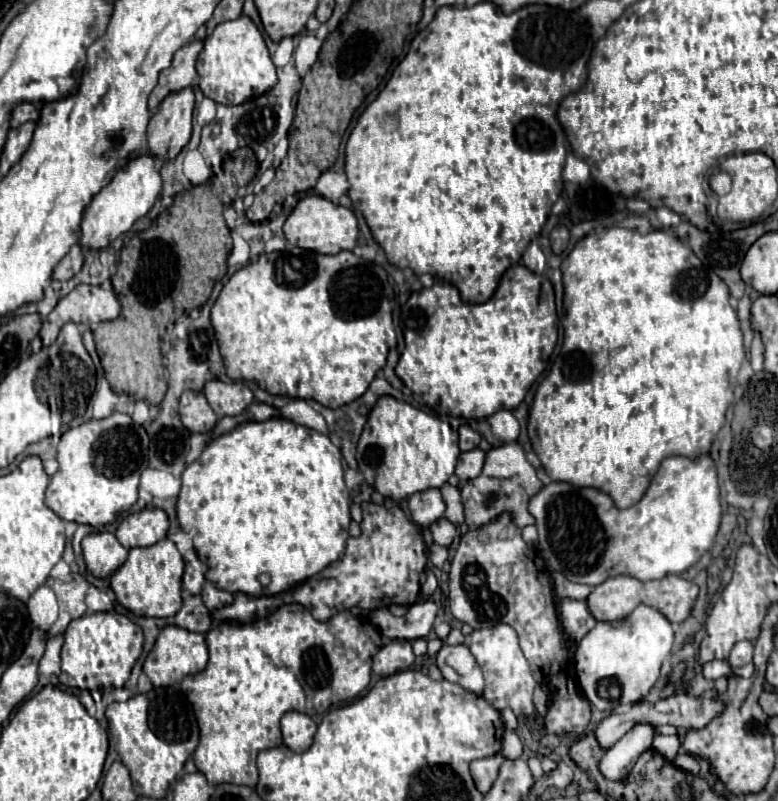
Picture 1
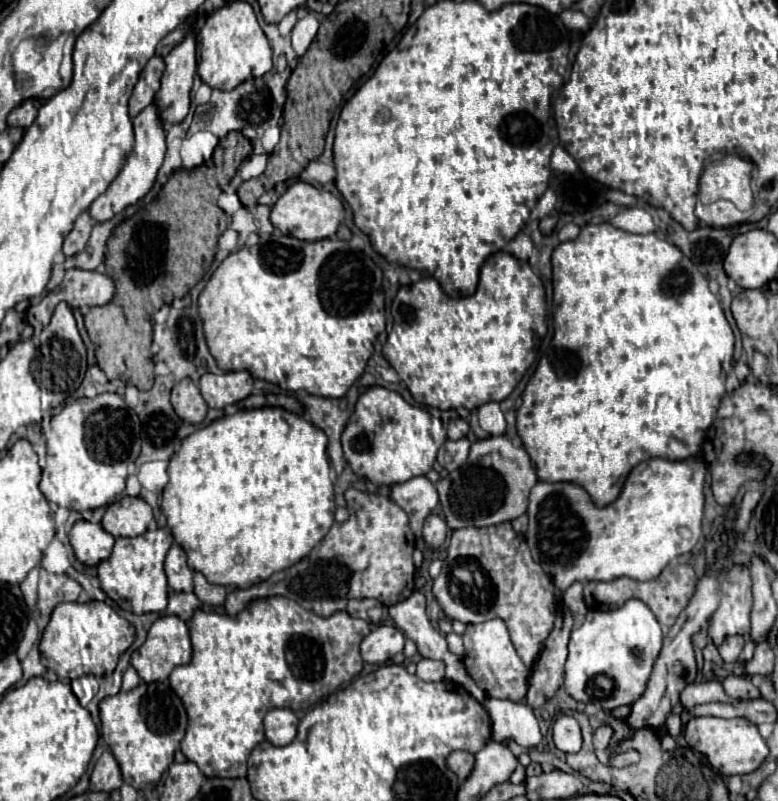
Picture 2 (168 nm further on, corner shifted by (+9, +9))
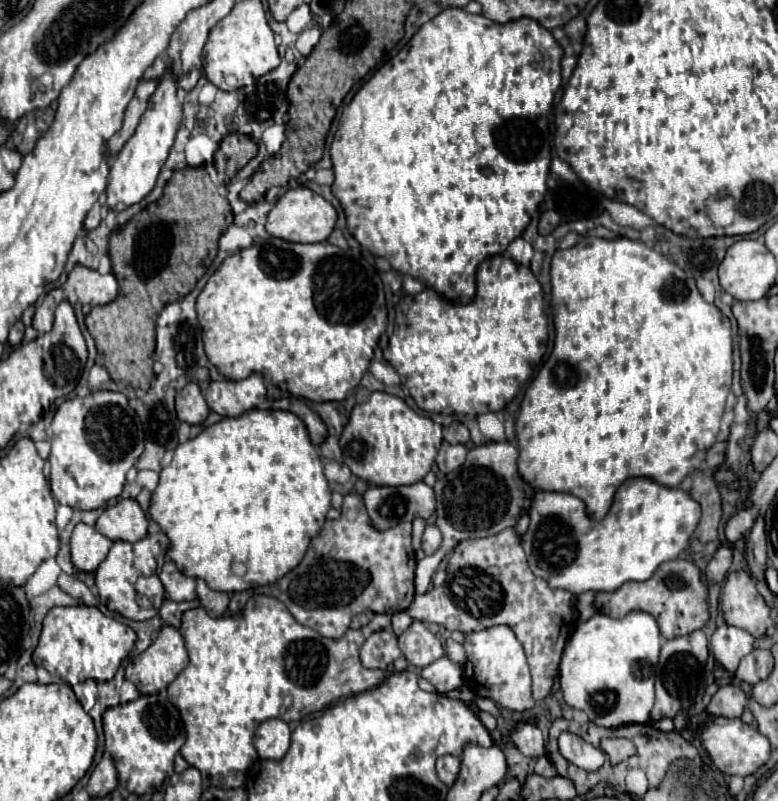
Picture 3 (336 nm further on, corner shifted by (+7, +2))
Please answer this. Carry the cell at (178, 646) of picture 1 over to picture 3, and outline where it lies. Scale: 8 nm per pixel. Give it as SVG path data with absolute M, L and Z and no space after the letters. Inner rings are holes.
M164 626L148 650L132 660L132 672L126 674L140 694L156 694L166 688L188 666L188 652L178 628Z

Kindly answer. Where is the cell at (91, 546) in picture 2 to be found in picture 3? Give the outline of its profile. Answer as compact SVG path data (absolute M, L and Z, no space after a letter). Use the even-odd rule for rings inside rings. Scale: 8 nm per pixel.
M78 524L70 536L70 548L72 548L72 562L78 570L94 572L104 558L108 556L112 546L112 540L96 532L94 526Z

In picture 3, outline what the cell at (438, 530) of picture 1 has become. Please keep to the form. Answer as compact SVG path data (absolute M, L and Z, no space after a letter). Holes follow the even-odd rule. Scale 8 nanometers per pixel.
M428 524L422 536L422 550L426 554L434 554L440 548L440 544L442 544L442 532L436 526Z

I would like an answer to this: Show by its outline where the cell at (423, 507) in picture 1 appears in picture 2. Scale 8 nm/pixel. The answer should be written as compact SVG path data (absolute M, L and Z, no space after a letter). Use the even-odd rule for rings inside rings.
M414 477L406 483L398 483L390 487L390 499L402 507L410 517L410 527L414 535L420 539L422 535L422 523L426 515L434 511L438 505L438 493L434 485L426 477Z

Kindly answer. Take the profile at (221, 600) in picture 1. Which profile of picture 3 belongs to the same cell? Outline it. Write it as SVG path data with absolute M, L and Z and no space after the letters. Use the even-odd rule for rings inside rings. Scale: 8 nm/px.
M196 580L196 594L210 616L222 616L226 612L230 602L230 596L226 592L214 592L206 586L204 580Z

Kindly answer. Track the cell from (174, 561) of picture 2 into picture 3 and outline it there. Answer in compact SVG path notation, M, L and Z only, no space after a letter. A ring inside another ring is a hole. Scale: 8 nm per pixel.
M166 560L162 572L160 572L160 580L166 588L166 594L170 600L182 602L182 600L194 600L196 598L196 580L184 576L176 564L172 560Z

